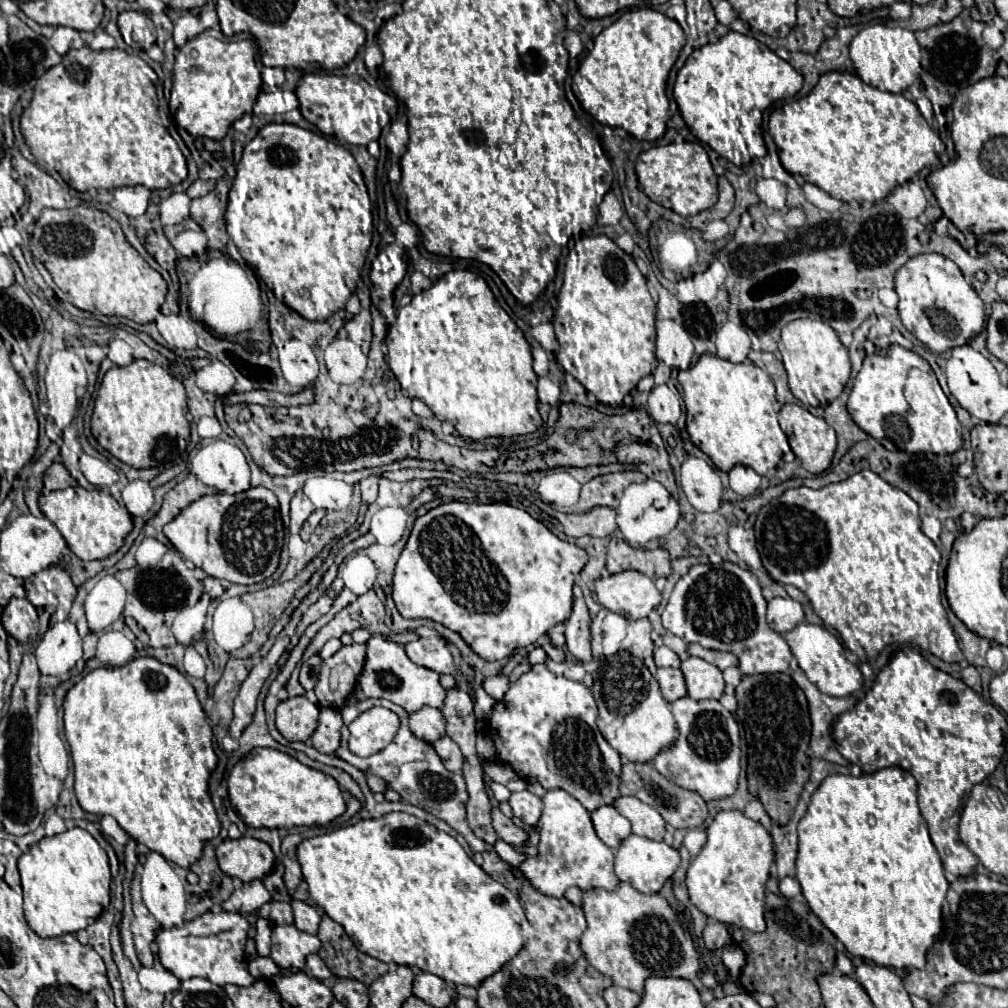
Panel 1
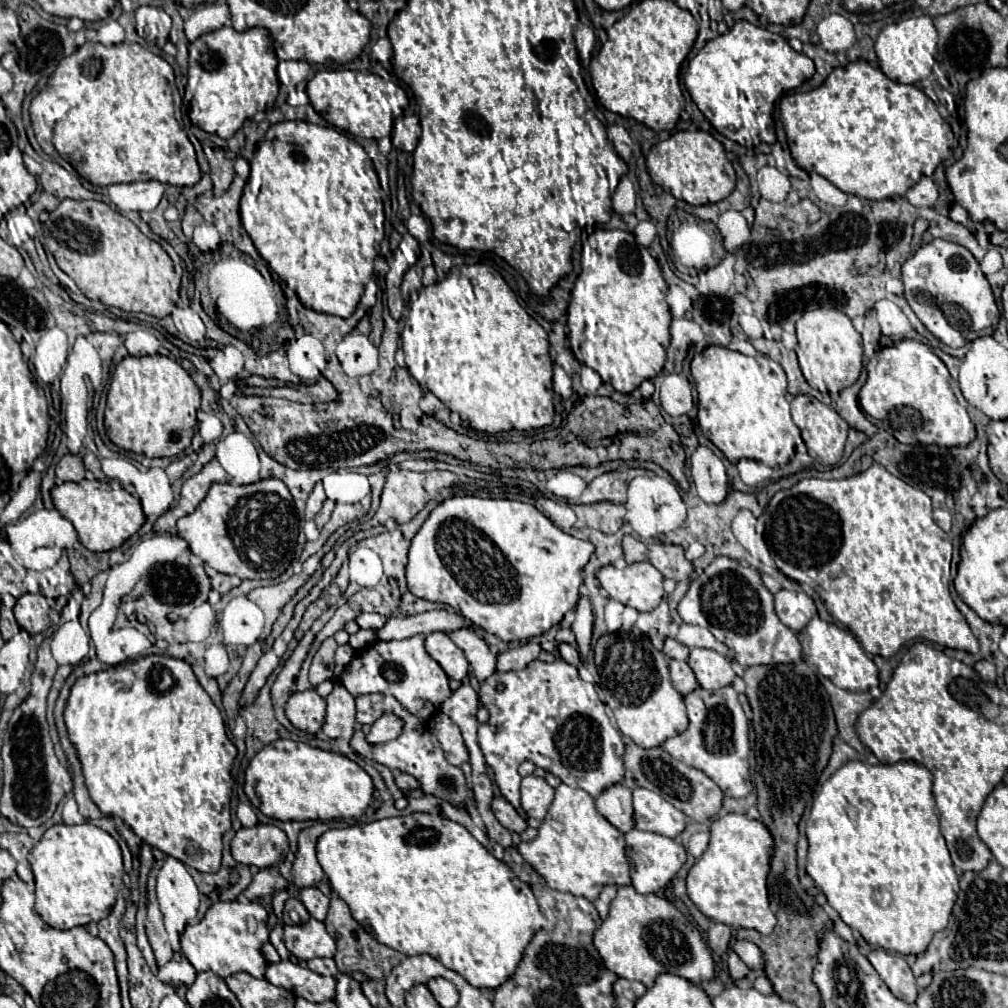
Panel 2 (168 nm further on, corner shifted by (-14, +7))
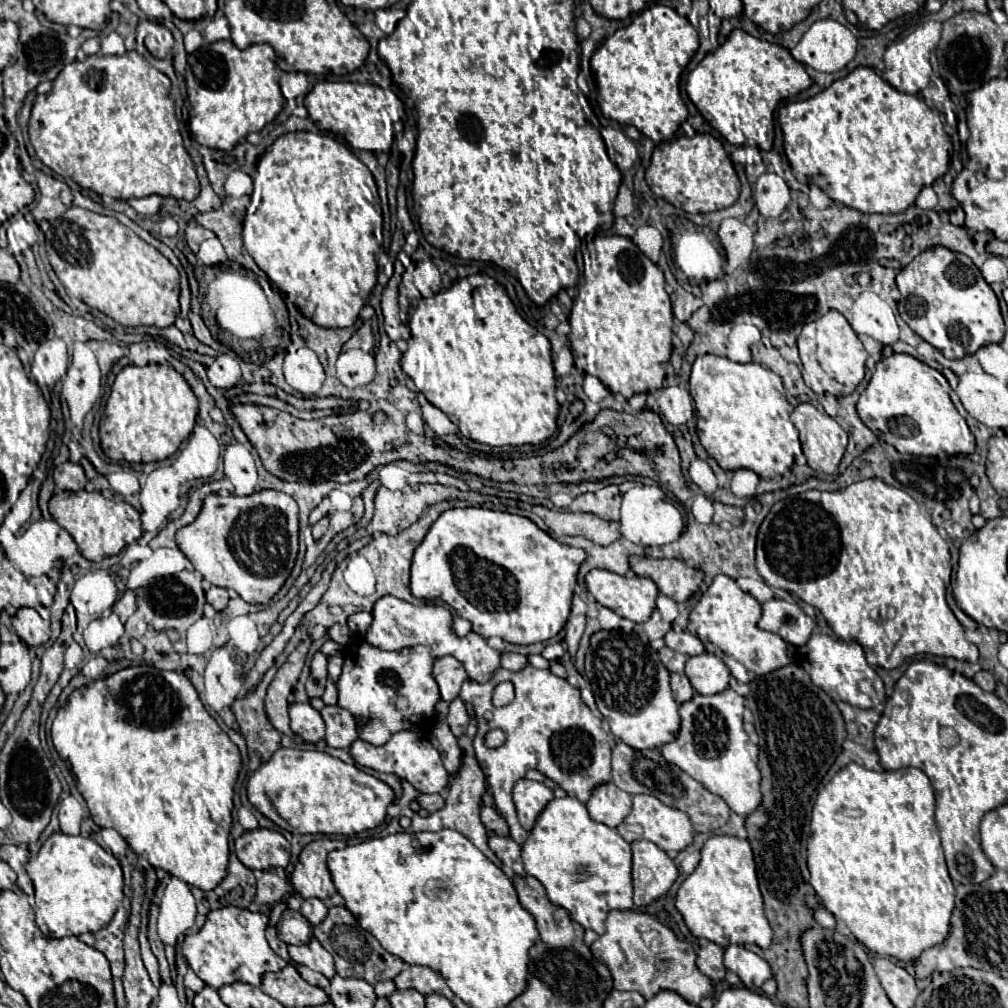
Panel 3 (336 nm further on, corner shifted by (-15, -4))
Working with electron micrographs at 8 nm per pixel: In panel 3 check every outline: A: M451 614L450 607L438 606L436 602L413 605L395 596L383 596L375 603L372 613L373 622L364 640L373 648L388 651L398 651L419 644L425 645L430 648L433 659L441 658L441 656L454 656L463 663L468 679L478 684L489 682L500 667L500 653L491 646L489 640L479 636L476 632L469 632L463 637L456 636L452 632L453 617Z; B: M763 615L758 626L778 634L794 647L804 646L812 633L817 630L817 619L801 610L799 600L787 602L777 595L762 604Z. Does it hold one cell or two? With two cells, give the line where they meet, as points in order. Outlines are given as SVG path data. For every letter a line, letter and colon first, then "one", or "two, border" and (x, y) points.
A: one
B: one

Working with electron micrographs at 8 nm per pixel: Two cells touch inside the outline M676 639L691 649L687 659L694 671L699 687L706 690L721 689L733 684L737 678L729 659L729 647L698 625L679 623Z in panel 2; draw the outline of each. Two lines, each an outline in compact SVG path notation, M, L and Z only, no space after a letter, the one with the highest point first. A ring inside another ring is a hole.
M684 622L679 623L679 628L676 639L678 642L686 645L688 649L708 648L718 651L718 653L724 656L730 655L729 647L716 640L714 635L710 631L707 631L707 629Z
M708 648L691 649L687 659L699 687L706 690L721 689L733 684L737 676L730 662L729 656Z

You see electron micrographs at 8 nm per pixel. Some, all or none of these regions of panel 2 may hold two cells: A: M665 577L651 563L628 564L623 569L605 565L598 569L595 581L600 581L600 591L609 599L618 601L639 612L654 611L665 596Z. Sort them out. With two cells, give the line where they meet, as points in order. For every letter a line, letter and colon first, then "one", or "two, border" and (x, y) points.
A: one

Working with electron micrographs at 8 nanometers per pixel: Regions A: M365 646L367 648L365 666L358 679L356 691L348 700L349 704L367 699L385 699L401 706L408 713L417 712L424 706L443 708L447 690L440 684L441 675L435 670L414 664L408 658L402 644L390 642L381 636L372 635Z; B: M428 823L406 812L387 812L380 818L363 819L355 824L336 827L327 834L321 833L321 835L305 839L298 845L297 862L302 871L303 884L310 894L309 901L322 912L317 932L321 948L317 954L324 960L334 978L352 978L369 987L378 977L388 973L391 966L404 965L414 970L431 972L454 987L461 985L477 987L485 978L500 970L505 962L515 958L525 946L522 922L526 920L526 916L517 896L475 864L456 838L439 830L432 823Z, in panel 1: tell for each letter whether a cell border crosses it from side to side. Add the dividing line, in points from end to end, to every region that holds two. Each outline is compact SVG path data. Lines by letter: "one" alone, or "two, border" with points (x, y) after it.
A: one
B: two, border (322, 913), (325, 912), (337, 921), (351, 941), (361, 951), (390, 966)

